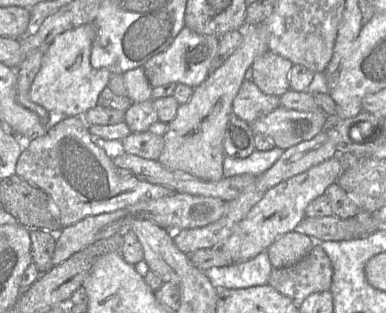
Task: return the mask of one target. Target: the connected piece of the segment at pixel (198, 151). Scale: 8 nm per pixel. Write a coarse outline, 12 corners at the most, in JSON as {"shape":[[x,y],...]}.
{"shape":[[266,28],[194,89],[163,135],[158,162],[206,181],[224,177],[233,99]]}

